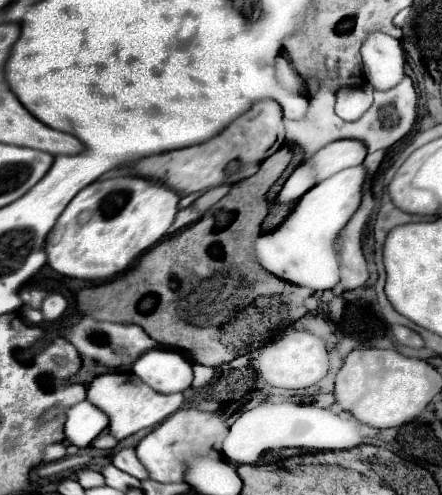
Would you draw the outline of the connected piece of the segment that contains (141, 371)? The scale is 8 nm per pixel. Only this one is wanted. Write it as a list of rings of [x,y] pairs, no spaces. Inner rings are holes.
[[[170,349],[146,351],[132,371],[158,393],[178,393],[192,385],[192,365]]]

